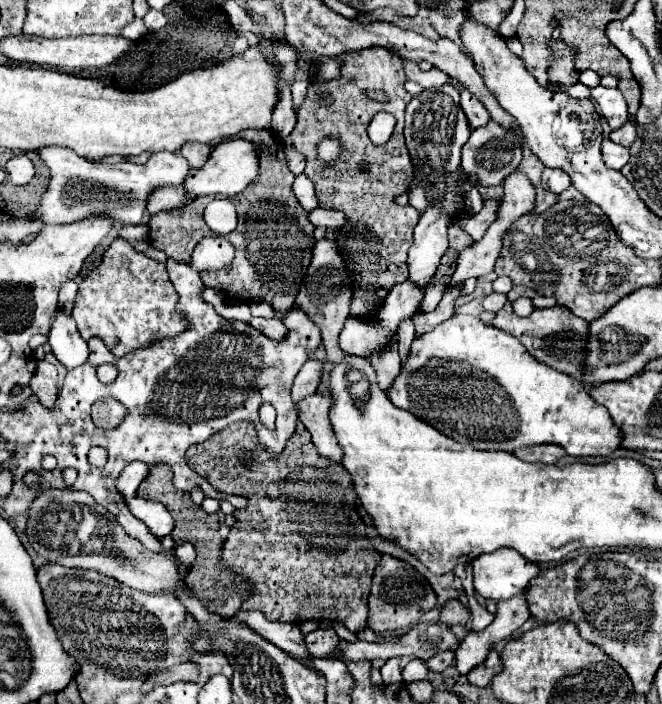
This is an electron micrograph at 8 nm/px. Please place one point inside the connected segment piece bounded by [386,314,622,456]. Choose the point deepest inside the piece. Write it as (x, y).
(473, 382)

